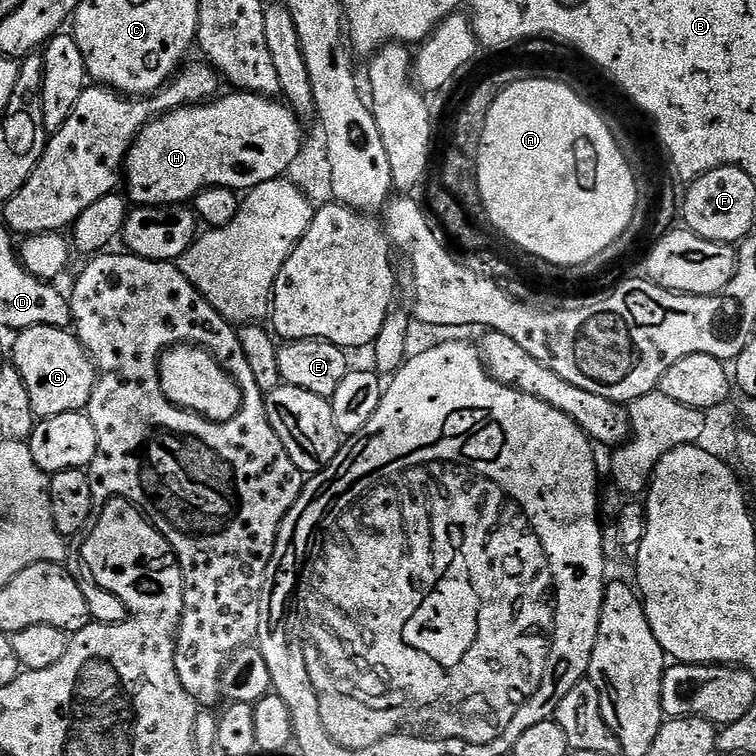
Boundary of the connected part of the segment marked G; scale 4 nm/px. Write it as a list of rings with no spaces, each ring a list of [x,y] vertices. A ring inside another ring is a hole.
[[[54,326],[21,328],[15,336],[16,345],[12,348],[10,360],[22,374],[26,390],[30,390],[30,406],[37,417],[85,411],[96,385],[96,365],[80,345],[78,337]]]

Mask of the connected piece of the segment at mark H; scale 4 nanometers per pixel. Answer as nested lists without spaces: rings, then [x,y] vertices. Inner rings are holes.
[[[239,90],[229,93],[203,104],[189,104],[187,108],[165,112],[141,130],[128,151],[122,173],[126,188],[128,184],[127,199],[133,205],[192,202],[207,188],[251,190],[262,182],[281,179],[287,173],[306,141],[299,118],[286,105],[279,104],[279,99]]]

